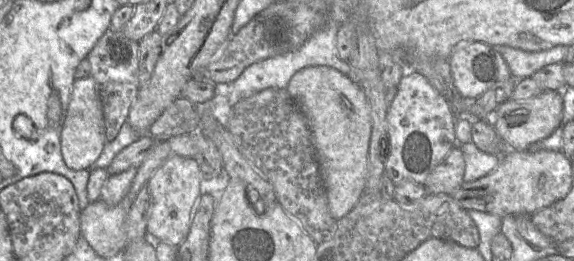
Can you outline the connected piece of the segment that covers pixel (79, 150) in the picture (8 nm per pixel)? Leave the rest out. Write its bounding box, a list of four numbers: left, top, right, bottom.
[61,75,106,170]

